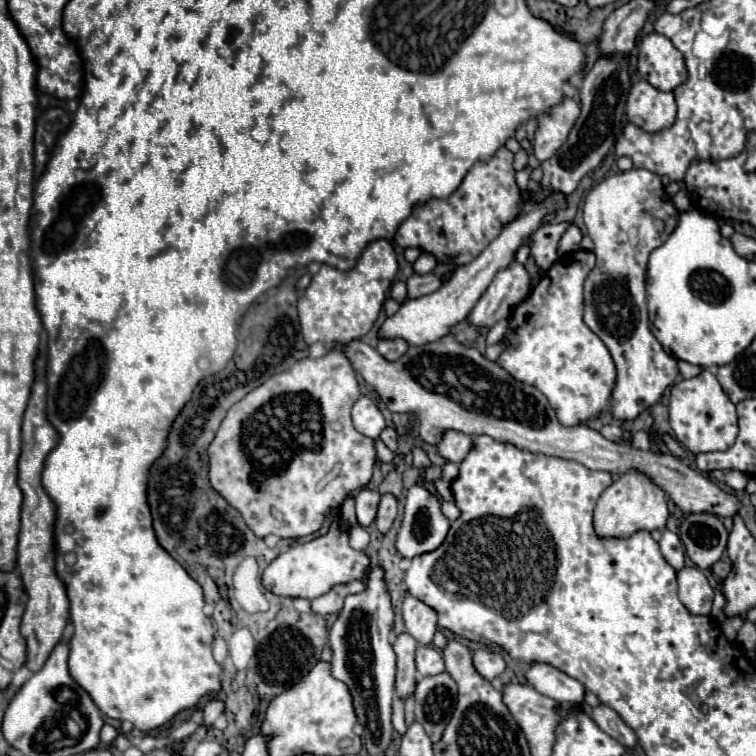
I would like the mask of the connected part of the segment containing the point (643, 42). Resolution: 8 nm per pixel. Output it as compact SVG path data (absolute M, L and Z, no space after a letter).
M651 32L639 40L639 74L659 90L671 92L687 80L683 54L663 34Z

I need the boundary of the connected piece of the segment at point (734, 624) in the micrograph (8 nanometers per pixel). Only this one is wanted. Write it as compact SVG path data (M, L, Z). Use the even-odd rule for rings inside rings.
M727 618L723 624L721 624L721 630L723 634L727 636L729 642L735 642L737 638L737 630L743 626L743 620L741 618Z

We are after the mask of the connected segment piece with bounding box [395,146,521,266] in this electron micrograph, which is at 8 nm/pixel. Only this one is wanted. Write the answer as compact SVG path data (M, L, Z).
M503 146L489 162L473 164L461 186L449 198L431 198L417 204L415 212L397 230L395 242L401 248L417 246L423 252L431 252L437 260L451 258L457 266L477 258L479 252L501 232L501 228L513 220L513 212L517 212L517 196L521 196L521 192L515 184L515 170L511 162L513 152Z

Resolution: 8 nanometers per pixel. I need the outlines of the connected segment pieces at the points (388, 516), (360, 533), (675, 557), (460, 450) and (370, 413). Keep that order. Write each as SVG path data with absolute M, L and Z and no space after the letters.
M383 494L381 496L381 502L379 502L379 512L377 512L377 520L375 520L375 524L377 524L377 528L379 528L379 532L387 532L389 528L391 528L391 524L393 524L393 520L395 520L395 516L397 516L397 506L399 506L399 500L393 496L393 494Z
M353 526L353 528L349 530L349 544L351 544L355 550L363 552L363 550L367 548L367 544L369 544L369 534L365 532L365 528Z
M663 530L663 536L659 540L659 546L661 546L663 558L667 560L667 564L673 570L679 572L679 570L685 568L685 548L683 548L683 542L679 540L677 534L673 534L669 530Z
M449 430L449 432L443 434L443 440L439 442L437 450L439 450L439 454L441 454L445 460L459 464L459 462L463 462L465 456L473 450L473 444L475 444L473 436L467 436L467 434L463 434L463 432L453 432L453 430Z
M361 396L361 398L355 402L351 414L353 414L353 426L355 426L361 434L365 434L365 436L369 436L369 438L377 438L377 436L381 434L381 430L387 426L387 424L385 424L385 418L383 418L383 414L381 414L381 410L379 410L377 404L375 404L371 398L367 398L367 396Z

